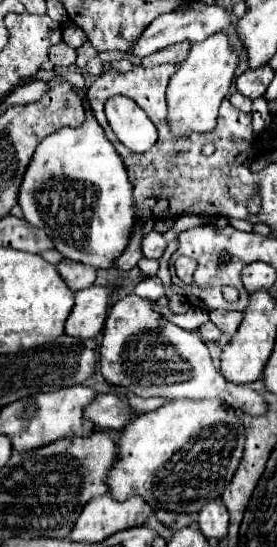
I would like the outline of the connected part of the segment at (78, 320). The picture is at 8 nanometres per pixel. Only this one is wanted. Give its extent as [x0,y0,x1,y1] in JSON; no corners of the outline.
[66,285,116,337]

